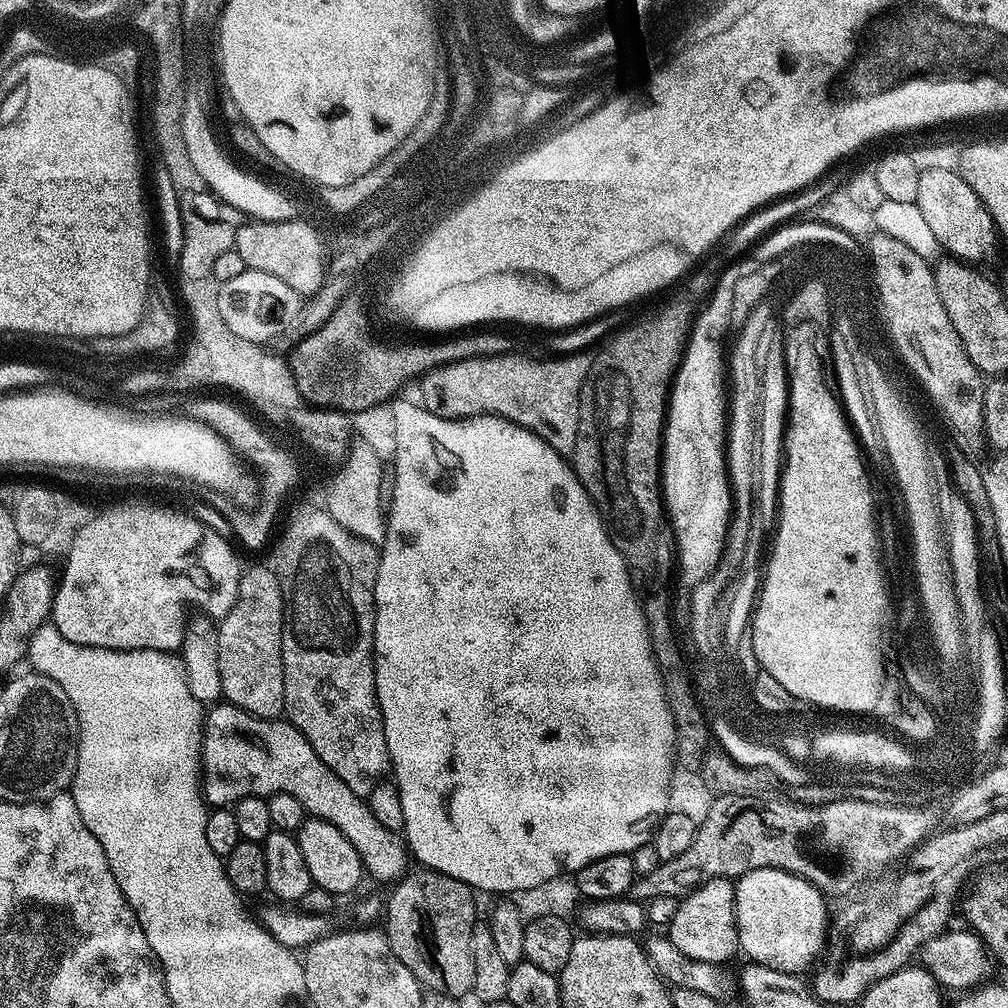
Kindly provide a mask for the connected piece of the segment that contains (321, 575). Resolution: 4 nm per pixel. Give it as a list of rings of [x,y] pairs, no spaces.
[[[345,528],[338,530],[338,540],[324,544],[328,544],[324,558],[316,556],[308,564],[280,564],[274,569],[284,599],[284,716],[302,733],[306,742],[314,746],[314,754],[318,754],[326,766],[330,766],[354,794],[366,798],[374,786],[385,779],[392,762],[386,746],[382,710],[376,697],[376,658],[372,650],[376,621],[374,586],[380,553],[377,545],[350,534]]]

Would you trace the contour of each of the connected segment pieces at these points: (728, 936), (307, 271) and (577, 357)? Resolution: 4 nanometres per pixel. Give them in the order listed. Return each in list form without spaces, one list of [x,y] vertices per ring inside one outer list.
[[[714,878],[699,885],[693,892],[681,899],[678,914],[674,914],[672,923],[667,925],[669,940],[695,960],[724,964],[740,948],[740,939],[736,929],[736,886],[732,880]]]
[[[297,218],[284,221],[244,222],[237,230],[235,249],[242,256],[247,269],[262,270],[282,278],[286,286],[298,293],[316,291],[326,275],[320,269],[319,247],[314,243],[312,232],[305,228],[304,220]]]
[[[576,352],[561,360],[536,361],[528,356],[516,355],[479,356],[428,372],[418,384],[422,407],[447,420],[500,416],[511,424],[533,432],[561,456],[571,457],[582,432],[580,391],[588,377],[593,353]]]

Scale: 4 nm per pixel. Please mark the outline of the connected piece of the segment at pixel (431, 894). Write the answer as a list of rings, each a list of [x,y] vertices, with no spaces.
[[[409,871],[395,885],[388,900],[386,935],[390,950],[425,989],[467,997],[474,986],[474,958],[470,954],[470,934],[478,923],[474,890],[441,872],[416,871],[420,872]]]

